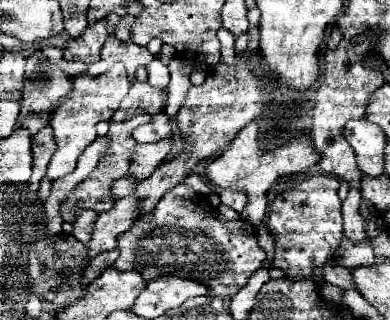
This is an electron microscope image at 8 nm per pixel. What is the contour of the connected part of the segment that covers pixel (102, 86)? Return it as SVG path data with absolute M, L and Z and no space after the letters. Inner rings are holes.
M114 64L102 76L82 74L82 76L74 78L72 92L62 100L62 104L56 108L52 114L52 120L50 120L52 136L56 140L56 152L52 156L52 162L48 164L48 174L46 174L50 180L58 180L76 168L78 156L98 136L96 124L112 118L112 114L118 110L122 98L128 94L128 88L130 88L130 82L128 82L128 76L126 76L126 70L122 64Z

